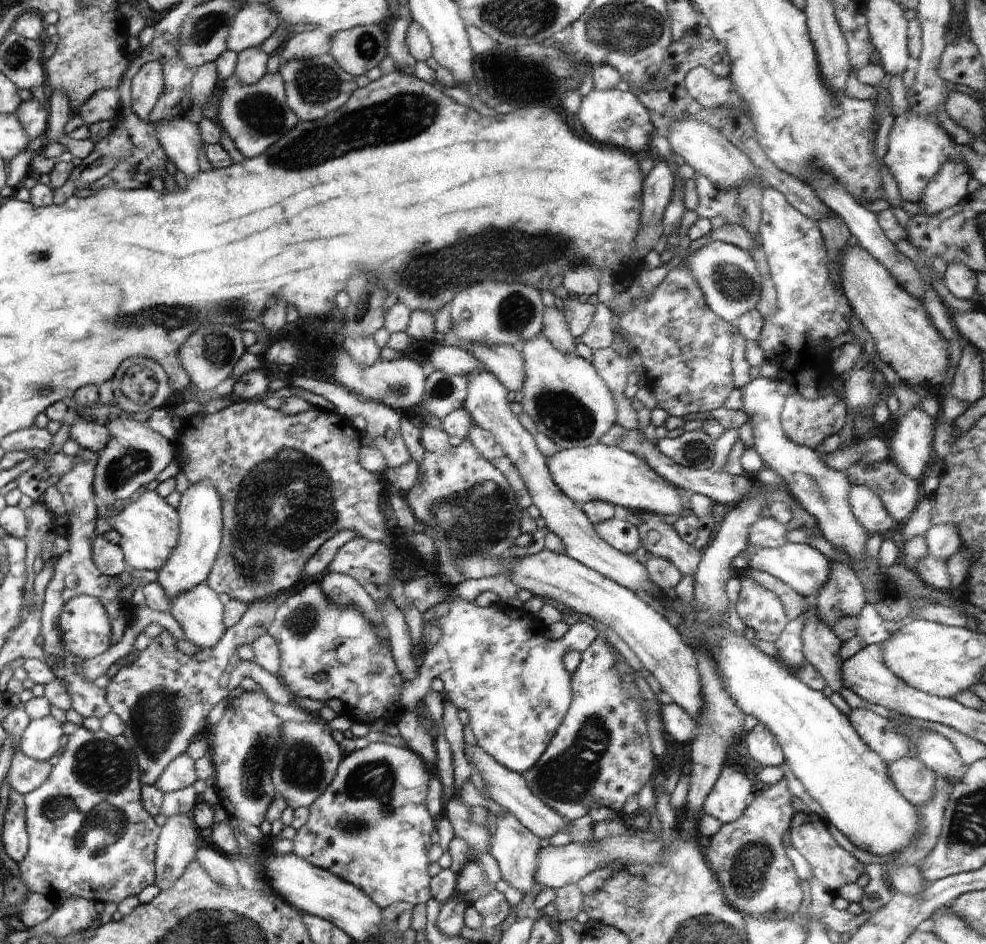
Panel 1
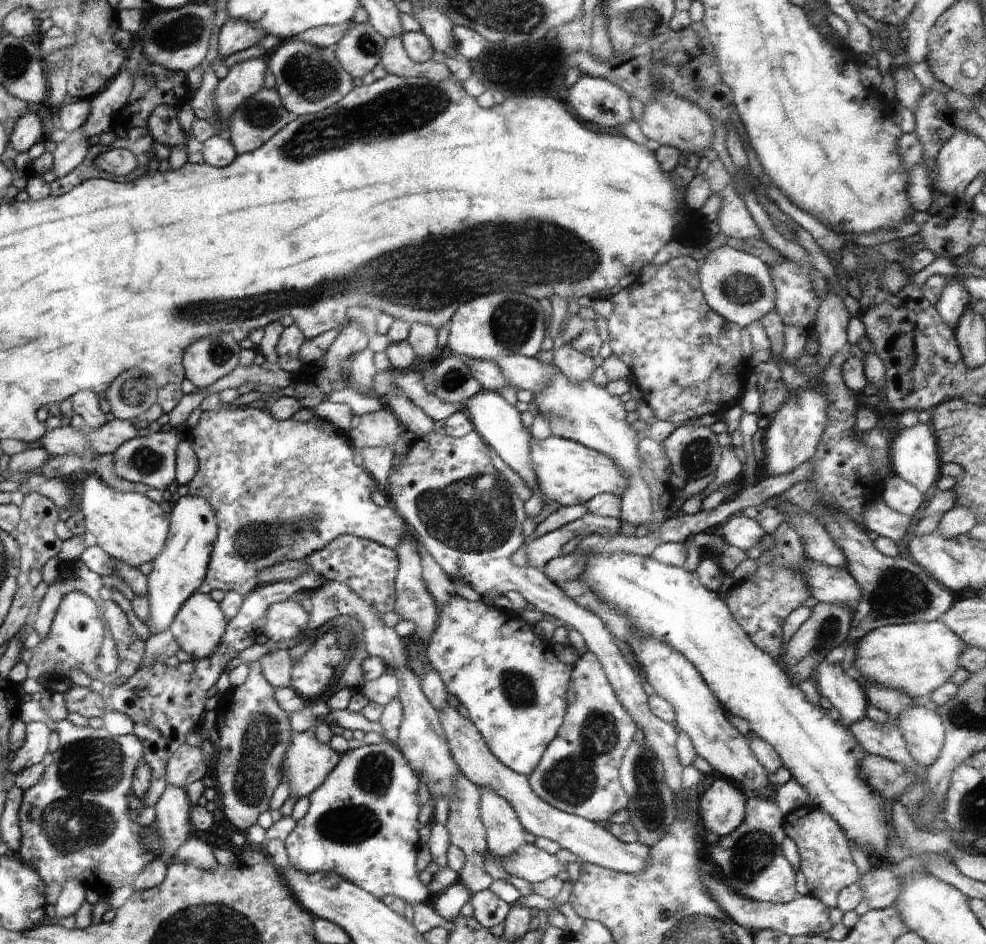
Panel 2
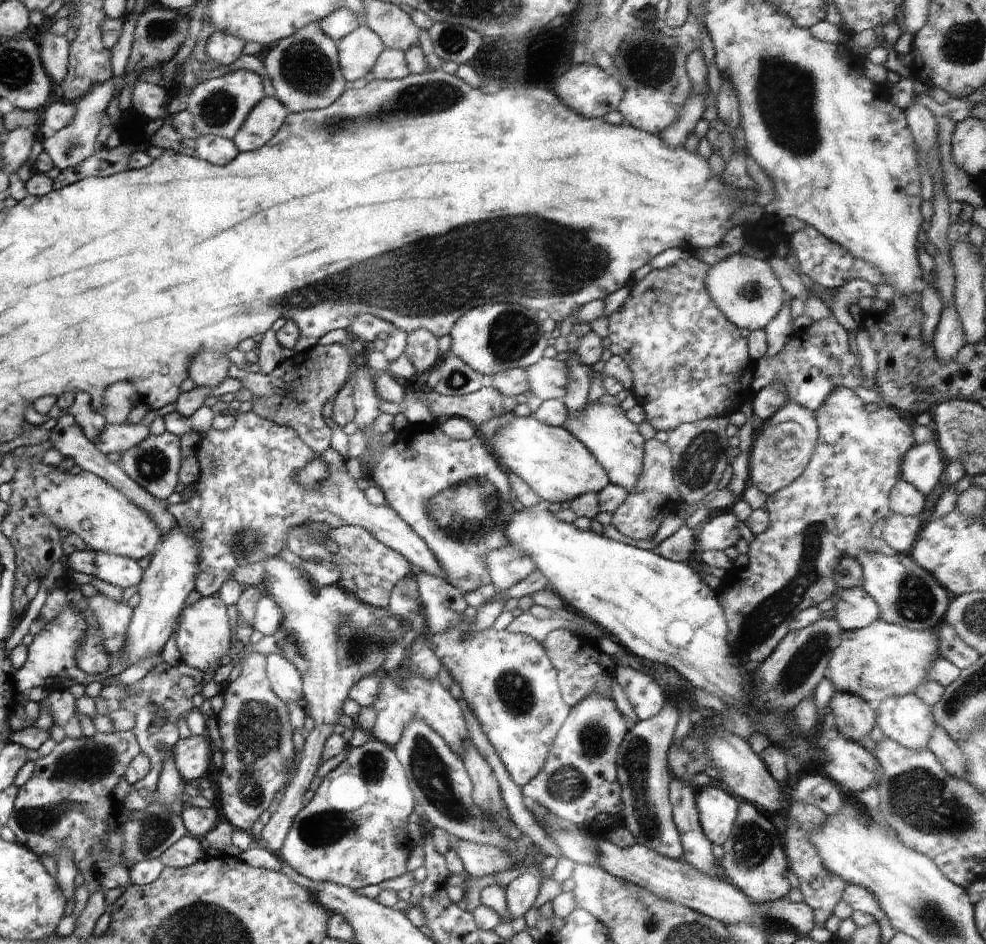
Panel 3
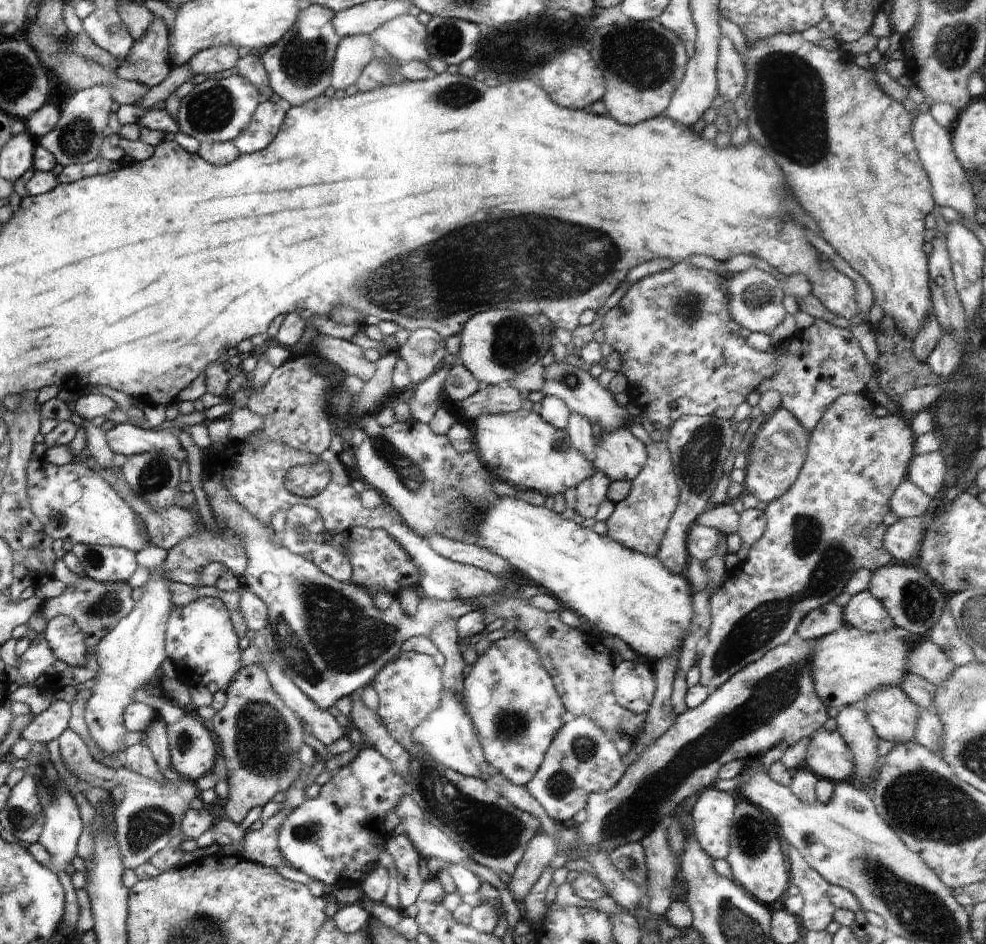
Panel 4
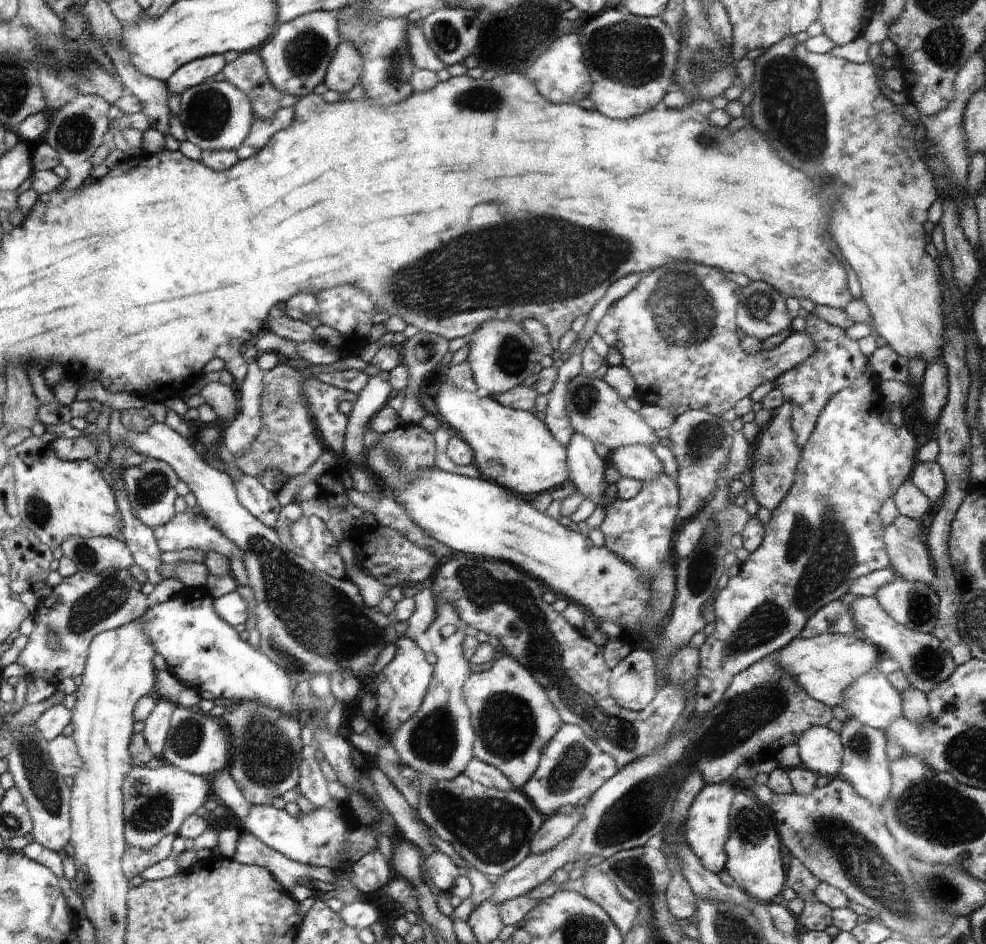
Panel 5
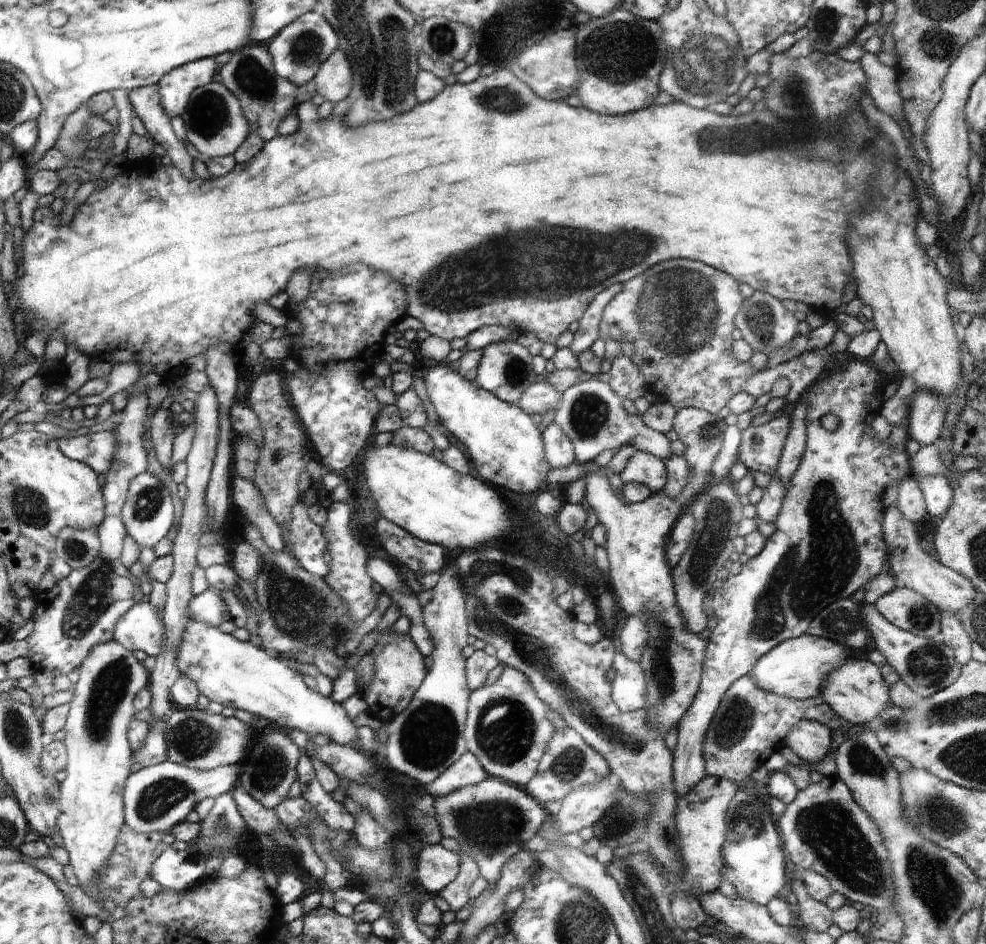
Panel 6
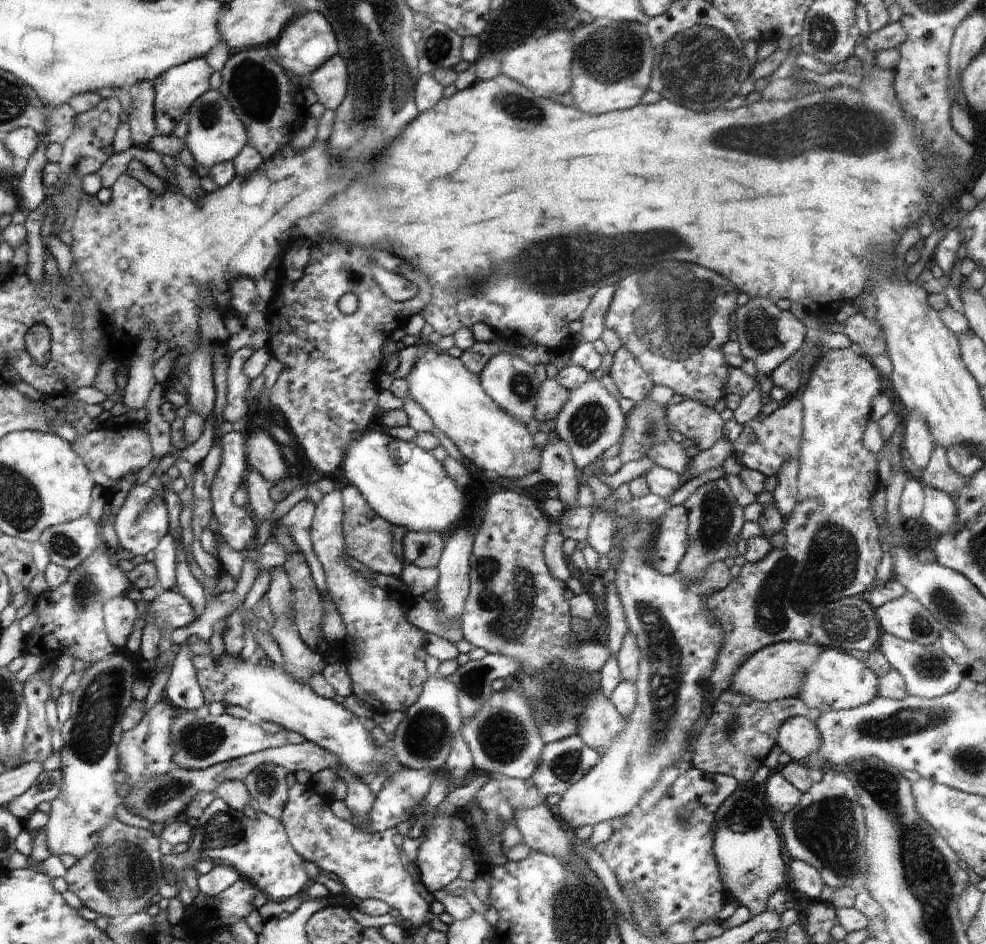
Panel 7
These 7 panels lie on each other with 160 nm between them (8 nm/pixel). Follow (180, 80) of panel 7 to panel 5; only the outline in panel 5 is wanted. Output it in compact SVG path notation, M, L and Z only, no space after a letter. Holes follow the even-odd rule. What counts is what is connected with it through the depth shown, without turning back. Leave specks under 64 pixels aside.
M212 55L190 62L189 65L182 66L169 80L165 82L170 94L180 95L194 86L201 85L216 76L226 67L223 55Z

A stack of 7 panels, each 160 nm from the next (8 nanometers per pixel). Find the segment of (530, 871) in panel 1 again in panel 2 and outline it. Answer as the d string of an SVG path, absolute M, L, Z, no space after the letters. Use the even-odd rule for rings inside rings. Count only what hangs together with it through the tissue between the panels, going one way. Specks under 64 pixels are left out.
M489 788L480 792L480 818L486 829L488 854L500 859L510 857L526 843L525 828L505 798Z

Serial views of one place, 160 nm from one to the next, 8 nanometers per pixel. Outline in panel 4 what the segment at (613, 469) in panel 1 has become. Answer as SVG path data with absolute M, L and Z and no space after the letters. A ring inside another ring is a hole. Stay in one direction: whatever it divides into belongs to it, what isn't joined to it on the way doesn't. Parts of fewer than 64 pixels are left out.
M520 409L512 413L478 414L473 419L476 432L473 434L475 451L481 463L496 479L508 483L517 490L532 490L546 497L563 494L566 490L576 489L583 481L595 474L591 458L580 454L568 440L565 430L560 430L545 422L539 414Z

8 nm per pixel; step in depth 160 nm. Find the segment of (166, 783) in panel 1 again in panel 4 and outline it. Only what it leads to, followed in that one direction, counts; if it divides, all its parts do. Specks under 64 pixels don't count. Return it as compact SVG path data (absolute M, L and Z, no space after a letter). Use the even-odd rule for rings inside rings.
M186 712L180 722L167 726L170 764L181 777L197 782L212 770L216 744L212 734Z

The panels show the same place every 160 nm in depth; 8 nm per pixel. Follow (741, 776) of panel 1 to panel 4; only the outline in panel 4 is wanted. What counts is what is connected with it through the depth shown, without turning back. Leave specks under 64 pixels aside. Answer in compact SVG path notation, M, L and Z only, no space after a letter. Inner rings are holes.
M708 787L702 790L692 806L694 838L698 846L712 858L724 859L729 854L729 835L736 802L727 791Z

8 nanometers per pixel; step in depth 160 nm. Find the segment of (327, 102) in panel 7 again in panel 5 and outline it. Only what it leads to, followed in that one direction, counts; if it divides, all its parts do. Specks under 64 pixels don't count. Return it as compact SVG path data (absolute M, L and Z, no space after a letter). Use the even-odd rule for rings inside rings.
M342 40L323 84L329 90L336 91L341 95L359 84L363 73L364 60L361 52L352 43Z

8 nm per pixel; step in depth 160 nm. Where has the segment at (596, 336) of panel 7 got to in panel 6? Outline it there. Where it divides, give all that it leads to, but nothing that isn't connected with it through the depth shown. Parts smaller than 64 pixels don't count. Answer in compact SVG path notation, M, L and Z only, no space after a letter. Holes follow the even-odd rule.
M614 284L608 290L599 291L592 303L586 308L582 319L579 321L580 328L574 333L574 341L569 346L575 356L589 350L593 343L599 338L599 325L602 320L603 311L614 299L616 294L622 290L622 284Z

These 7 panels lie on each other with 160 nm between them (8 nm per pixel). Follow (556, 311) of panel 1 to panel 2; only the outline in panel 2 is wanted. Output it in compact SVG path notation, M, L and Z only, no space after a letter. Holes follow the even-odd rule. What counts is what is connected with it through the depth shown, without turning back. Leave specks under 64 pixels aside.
M565 343L553 352L553 364L563 372L563 375L573 383L584 382L592 378L595 366L587 354L576 350Z

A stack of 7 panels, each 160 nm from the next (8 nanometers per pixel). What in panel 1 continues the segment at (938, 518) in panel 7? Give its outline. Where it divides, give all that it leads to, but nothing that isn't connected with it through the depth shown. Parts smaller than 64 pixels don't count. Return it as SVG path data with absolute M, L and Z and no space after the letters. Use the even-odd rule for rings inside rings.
M920 404L896 419L890 461L909 478L922 482L933 463L933 439L936 418L930 417Z

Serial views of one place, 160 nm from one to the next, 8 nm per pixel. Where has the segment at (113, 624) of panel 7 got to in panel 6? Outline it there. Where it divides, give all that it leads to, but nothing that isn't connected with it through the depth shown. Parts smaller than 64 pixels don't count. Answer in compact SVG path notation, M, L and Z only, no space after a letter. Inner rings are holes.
M141 601L129 613L122 614L113 640L126 650L142 650L148 657L155 658L162 653L162 642L165 642L167 633L162 611Z

